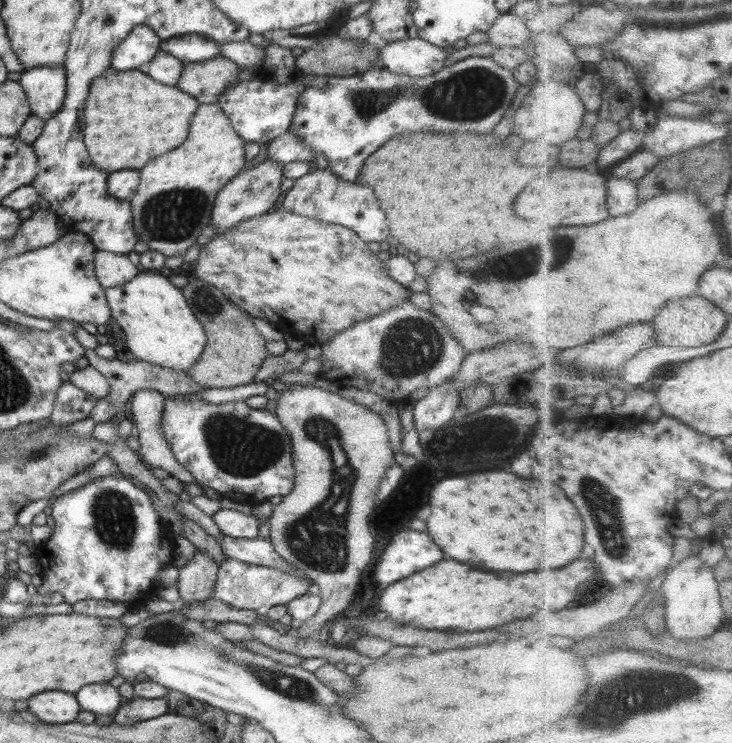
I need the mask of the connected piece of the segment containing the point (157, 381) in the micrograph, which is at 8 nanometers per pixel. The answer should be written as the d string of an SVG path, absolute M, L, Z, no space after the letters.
M86 349L84 356L89 360L90 366L96 368L98 372L101 372L107 378L110 385L110 393L106 397L107 402L116 406L117 416L120 418L126 417L126 414L128 414L128 401L138 390L158 390L165 397L184 397L206 389L204 386L196 384L184 371L150 364L138 359L130 362L122 362L117 359L110 361L107 358L98 356L95 349Z

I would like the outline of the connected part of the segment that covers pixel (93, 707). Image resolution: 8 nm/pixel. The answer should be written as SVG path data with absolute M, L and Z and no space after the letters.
M90 684L83 686L74 694L81 710L88 710L97 714L116 714L120 708L120 702L125 700L118 689L108 684Z

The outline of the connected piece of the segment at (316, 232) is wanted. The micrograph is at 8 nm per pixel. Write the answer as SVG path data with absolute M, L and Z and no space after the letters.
M282 208L276 211L270 211L270 214L262 214L262 216L256 216L256 218L246 219L244 222L238 222L236 226L230 226L226 232L222 234L215 234L214 238L204 244L201 247L201 251L198 257L198 262L194 266L194 274L204 280L206 284L214 285L218 290L222 291L222 294L226 294L233 304L238 304L241 310L244 310L250 316L256 318L263 318L268 322L277 326L287 338L296 337L308 340L311 344L320 344L320 342L326 342L329 338L333 338L335 334L354 326L354 324L372 318L394 306L400 305L400 303L409 300L411 293L408 292L409 288L402 286L390 278L388 270L386 270L386 264L384 260L381 260L377 253L370 251L367 242L364 242L358 234L352 232L350 228L346 226L328 224L316 220L315 218L306 218L299 214L294 214L288 210Z

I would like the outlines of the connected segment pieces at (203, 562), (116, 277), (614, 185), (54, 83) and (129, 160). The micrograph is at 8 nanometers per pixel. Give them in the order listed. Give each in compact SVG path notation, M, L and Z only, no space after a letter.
M196 549L194 557L188 559L188 563L179 568L177 590L180 593L180 601L184 603L196 603L206 601L214 593L219 564L214 562L210 555Z
M106 250L94 253L95 275L105 288L114 288L138 275L138 267L127 255L114 254Z
M612 176L609 193L610 213L614 217L633 213L642 204L639 181Z
M35 67L24 70L18 82L28 96L31 114L40 120L50 120L62 108L67 82L64 68Z
M112 68L106 69L104 74L99 77L94 78L90 83L90 89L88 89L88 97L86 97L86 102L84 103L84 116L82 120L82 134L83 141L86 145L88 153L90 153L90 160L94 166L97 166L100 170L105 170L108 173L117 170L140 170L143 166L146 166L146 162L150 162L152 158L160 156L160 154L166 154L174 148L178 148L188 138L188 132L190 130L190 122L194 118L196 110L198 110L199 102L190 94L182 92L177 86L168 86L154 80L148 73L144 73L139 70L127 70L127 71L117 71Z

